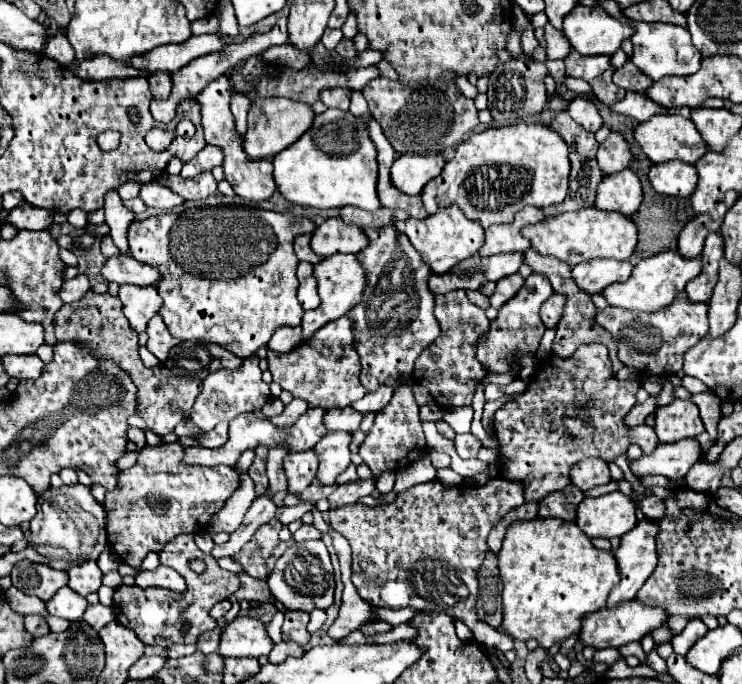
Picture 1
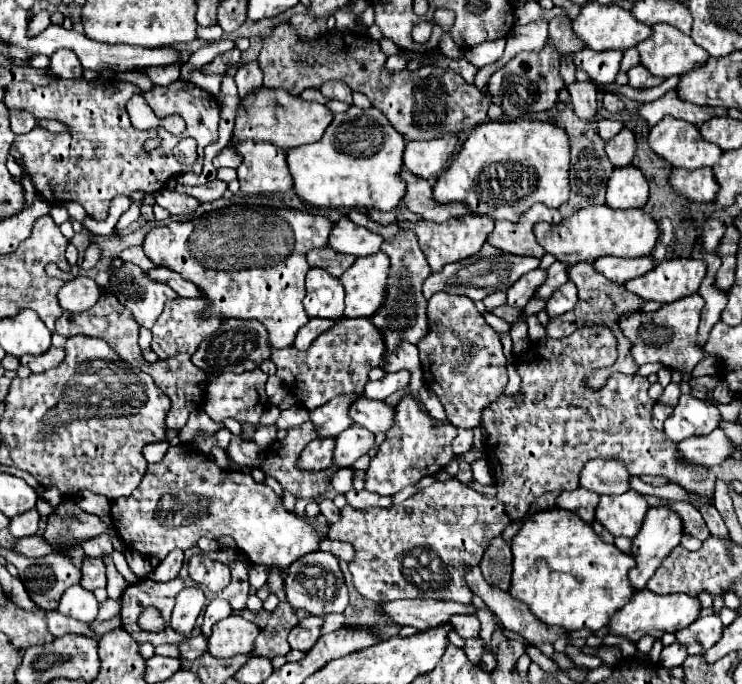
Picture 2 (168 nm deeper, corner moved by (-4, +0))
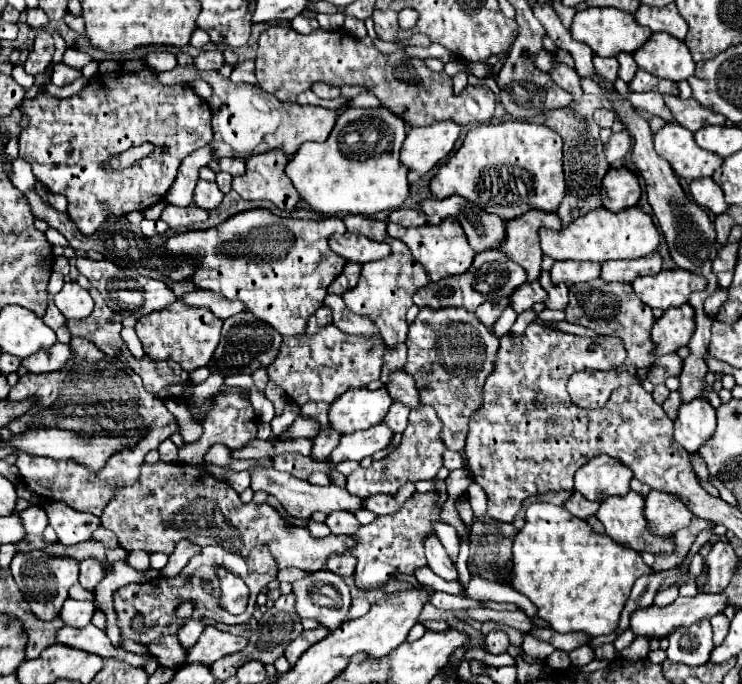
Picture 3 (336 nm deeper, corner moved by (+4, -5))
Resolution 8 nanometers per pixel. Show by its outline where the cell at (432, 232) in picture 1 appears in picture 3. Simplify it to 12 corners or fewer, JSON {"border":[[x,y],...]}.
{"border":[[461,224],[387,232],[407,244],[433,282],[465,274],[475,252]]}

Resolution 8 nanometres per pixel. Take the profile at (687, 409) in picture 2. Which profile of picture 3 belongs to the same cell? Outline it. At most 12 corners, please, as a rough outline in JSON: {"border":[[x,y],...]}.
{"border":[[707,400],[681,404],[675,442],[697,452],[715,432]]}

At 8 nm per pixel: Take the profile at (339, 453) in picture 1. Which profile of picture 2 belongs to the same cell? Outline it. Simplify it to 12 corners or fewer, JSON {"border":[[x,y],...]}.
{"border":[[351,425],[335,437],[333,463],[351,467],[373,447],[371,431]]}

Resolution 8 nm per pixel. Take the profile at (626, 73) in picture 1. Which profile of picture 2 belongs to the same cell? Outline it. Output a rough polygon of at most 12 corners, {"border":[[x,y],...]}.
{"border":[[641,65],[627,71],[631,87],[655,87],[663,83]]}

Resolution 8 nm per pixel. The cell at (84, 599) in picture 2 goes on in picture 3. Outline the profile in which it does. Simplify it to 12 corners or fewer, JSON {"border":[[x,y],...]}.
{"border":[[65,600],[65,624],[87,626],[95,614],[93,602]]}

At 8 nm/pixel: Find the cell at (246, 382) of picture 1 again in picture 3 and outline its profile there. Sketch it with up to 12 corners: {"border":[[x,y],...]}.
{"border":[[229,388],[205,418],[201,438],[178,460],[201,466],[207,448],[241,450],[257,440],[247,388]]}

